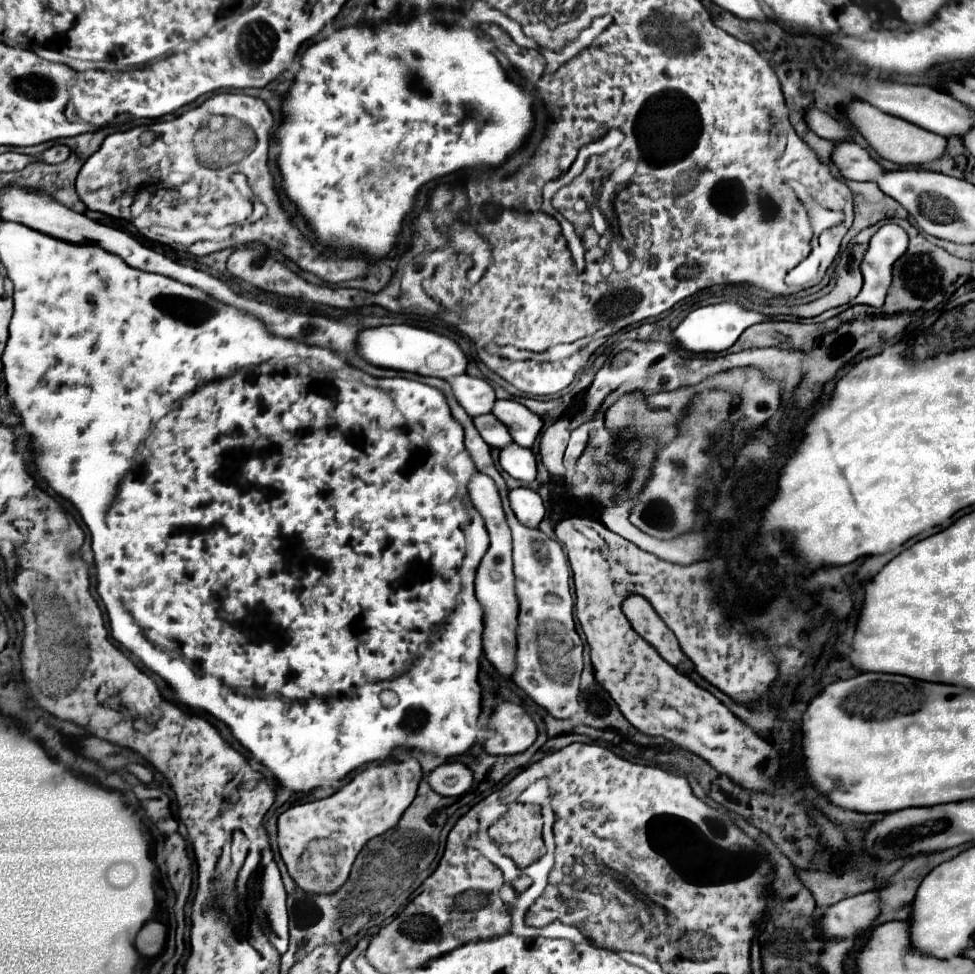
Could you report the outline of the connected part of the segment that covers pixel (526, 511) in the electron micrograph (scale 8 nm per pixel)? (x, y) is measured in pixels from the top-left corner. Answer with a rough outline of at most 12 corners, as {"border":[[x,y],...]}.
{"border":[[529,487],[509,491],[517,519],[537,527],[545,515],[543,501]]}

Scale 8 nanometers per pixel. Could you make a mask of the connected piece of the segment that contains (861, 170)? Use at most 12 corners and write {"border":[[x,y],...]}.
{"border":[[853,141],[831,159],[845,179],[877,181],[883,167]]}

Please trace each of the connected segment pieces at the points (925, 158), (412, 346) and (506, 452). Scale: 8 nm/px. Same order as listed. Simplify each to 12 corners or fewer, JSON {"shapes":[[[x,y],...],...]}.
{"shapes":[[[865,101],[845,111],[863,139],[897,165],[923,165],[945,139]],[[413,325],[363,329],[375,367],[441,377],[465,373],[453,339]],[[509,443],[499,465],[519,481],[533,481],[537,463],[531,449]]]}

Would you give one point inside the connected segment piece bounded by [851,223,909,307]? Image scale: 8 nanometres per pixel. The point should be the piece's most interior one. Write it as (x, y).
(890, 242)

